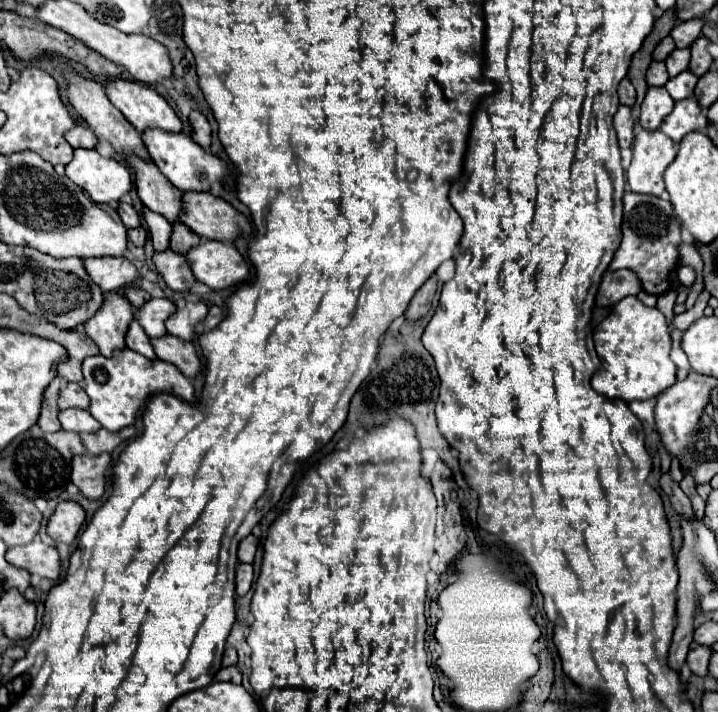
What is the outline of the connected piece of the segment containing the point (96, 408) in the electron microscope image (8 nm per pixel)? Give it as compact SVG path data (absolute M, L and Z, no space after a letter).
M118 349L112 353L112 357L92 355L92 357L84 359L82 373L84 373L84 391L90 397L88 411L108 431L120 431L120 429L132 425L136 421L138 409L154 393L168 391L180 399L194 401L194 387L192 387L190 379L178 371L178 367L174 367L172 363L166 363L162 359L146 359L144 355L140 355L132 349Z

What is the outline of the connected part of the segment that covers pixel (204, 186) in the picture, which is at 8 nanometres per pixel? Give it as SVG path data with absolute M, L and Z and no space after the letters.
M146 129L142 133L142 141L148 149L148 155L156 163L156 167L180 189L180 191L208 191L214 181L220 181L228 169L226 163L216 155L206 153L198 143L194 143L188 135L162 131L162 129Z

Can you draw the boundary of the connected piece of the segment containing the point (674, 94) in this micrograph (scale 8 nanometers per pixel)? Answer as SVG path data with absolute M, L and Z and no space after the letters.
M682 71L680 75L672 77L668 83L666 83L666 91L670 93L670 97L674 101L682 101L686 97L692 97L694 93L694 87L696 87L696 81L698 77L692 75L690 71Z

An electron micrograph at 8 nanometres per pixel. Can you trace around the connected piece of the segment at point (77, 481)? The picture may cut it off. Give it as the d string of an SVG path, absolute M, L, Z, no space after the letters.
M76 455L72 457L72 483L88 499L100 499L106 487L106 471L110 467L110 455Z

